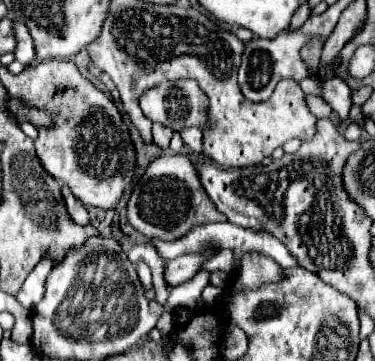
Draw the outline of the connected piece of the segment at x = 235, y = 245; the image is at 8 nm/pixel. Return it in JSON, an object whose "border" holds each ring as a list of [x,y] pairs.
{"border":[[[222,222],[222,224],[202,224],[192,228],[192,232],[186,232],[180,240],[156,240],[152,238],[154,248],[158,250],[158,254],[166,260],[180,256],[182,252],[202,252],[208,246],[214,246],[216,250],[226,250],[232,248],[236,252],[236,264],[234,270],[238,266],[240,254],[248,252],[248,250],[256,250],[256,252],[264,252],[268,256],[272,256],[282,268],[298,268],[300,264],[296,264],[296,260],[292,260],[292,252],[288,252],[288,248],[284,248],[284,244],[280,244],[280,240],[276,240],[274,236],[268,236],[268,232],[252,232],[250,228],[240,228],[240,226],[232,226],[230,222]]]}

